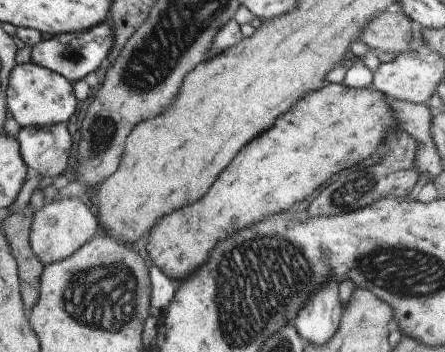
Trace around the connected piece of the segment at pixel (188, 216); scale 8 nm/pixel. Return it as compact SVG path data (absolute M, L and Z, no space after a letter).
M341 83L310 91L304 95L304 99L300 97L294 103L294 107L290 107L274 121L270 129L262 131L258 137L246 143L242 151L236 153L232 163L228 163L220 171L220 175L202 199L198 199L190 207L172 211L156 223L156 229L152 227L148 243L144 247L150 261L156 265L160 273L172 281L172 284L179 284L188 273L192 273L198 265L202 265L208 259L208 253L216 247L220 239L232 235L242 227L258 223L264 217L288 211L292 203L302 201L312 191L316 191L316 185L324 183L334 173L348 169L350 161L352 165L364 161L375 149L380 149L385 131L397 127L387 99L385 95L370 87L349 88Z

